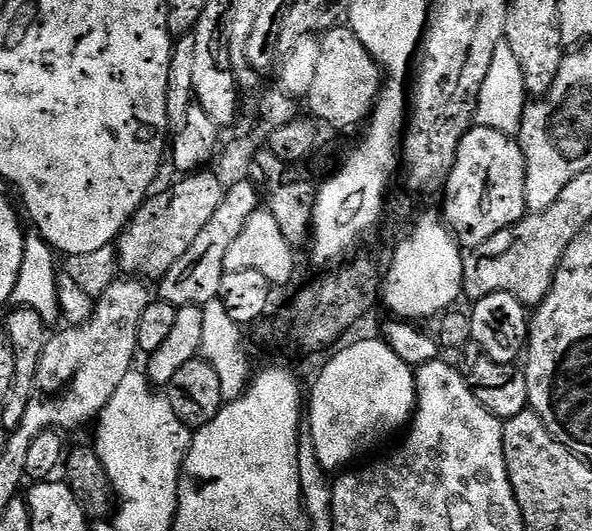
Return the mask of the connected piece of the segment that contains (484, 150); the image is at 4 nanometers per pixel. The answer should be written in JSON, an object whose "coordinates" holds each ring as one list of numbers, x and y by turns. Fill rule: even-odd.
{"coordinates":[[472,126,465,134,465,138,461,138,455,165,448,174,445,185,445,192,455,190,459,194,457,194,455,202,449,202,449,212,441,212,441,216,444,221,453,220,455,222,450,229,455,234,463,234,463,237,458,241,464,249,470,250,481,246,481,242,493,238,493,234,497,234,523,219,527,212,527,203,525,202,526,173,525,158,516,137,506,136,497,130]]}

